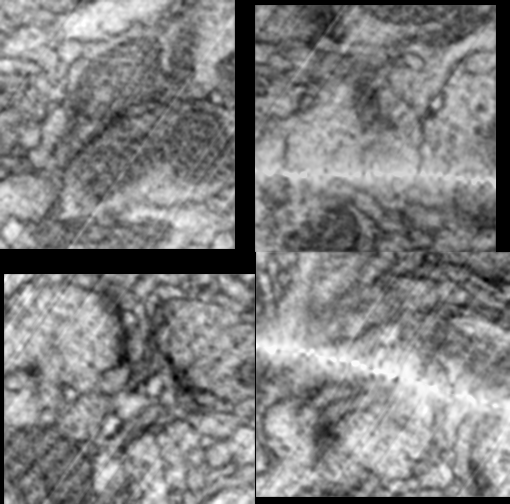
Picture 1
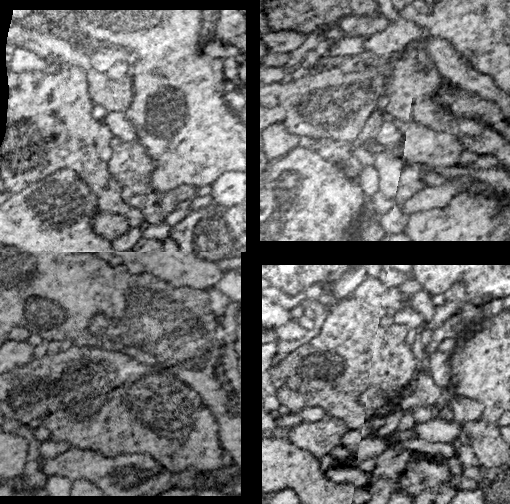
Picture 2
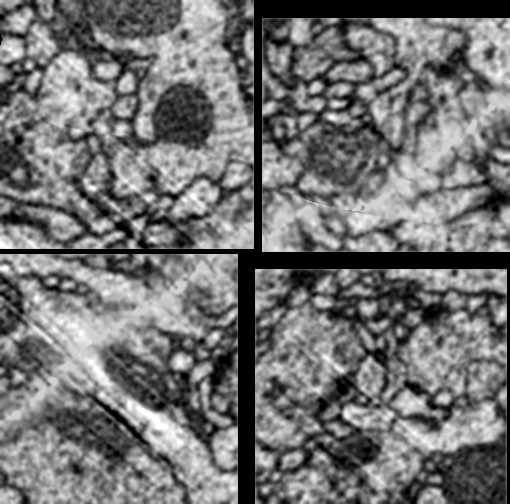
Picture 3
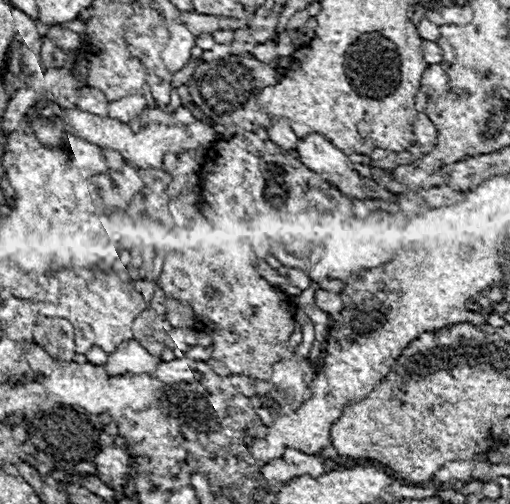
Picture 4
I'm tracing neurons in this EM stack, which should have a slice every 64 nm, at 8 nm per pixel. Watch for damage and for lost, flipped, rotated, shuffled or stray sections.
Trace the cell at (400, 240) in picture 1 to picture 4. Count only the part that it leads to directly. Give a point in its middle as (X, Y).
(410, 204)

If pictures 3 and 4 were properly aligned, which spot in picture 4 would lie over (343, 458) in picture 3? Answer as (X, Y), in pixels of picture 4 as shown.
(199, 411)

